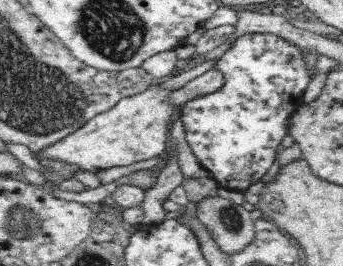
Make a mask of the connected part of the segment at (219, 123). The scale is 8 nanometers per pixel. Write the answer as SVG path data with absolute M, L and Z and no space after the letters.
M249 33L238 37L231 47L217 59L215 69L223 72L225 83L221 89L199 96L183 105L180 119L186 141L197 160L221 188L245 192L261 182L276 162L281 139L291 114L303 105L303 91L314 75L307 70L303 51L298 45L271 33Z

